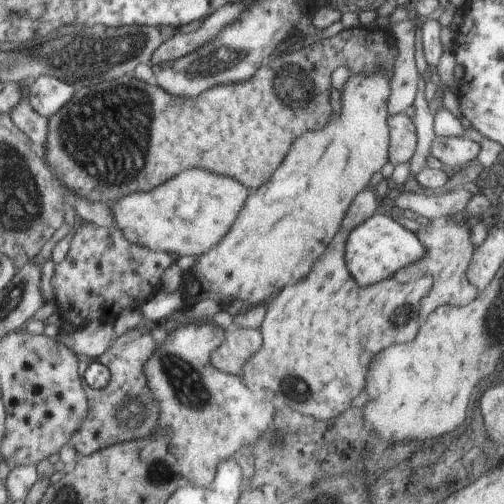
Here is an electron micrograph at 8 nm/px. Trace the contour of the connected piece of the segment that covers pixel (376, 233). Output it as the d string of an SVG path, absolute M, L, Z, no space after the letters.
M375 212L347 236L345 261L358 286L370 286L384 279L393 278L400 269L419 261L426 251L426 247L412 231L392 217Z

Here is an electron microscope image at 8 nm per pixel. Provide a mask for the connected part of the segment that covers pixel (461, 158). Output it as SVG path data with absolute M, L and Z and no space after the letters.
M467 136L434 137L430 147L430 156L442 161L445 169L452 172L472 162L478 156L480 145Z

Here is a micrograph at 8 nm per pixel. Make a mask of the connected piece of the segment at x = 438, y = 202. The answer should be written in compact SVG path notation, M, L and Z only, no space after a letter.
M470 187L456 188L446 194L403 192L397 197L395 203L401 210L408 208L434 222L438 219L452 218L458 212L465 214L471 196Z

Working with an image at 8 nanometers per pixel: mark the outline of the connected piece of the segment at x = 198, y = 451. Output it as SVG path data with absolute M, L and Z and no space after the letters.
M210 320L194 321L187 326L173 324L166 342L144 365L149 389L164 408L160 426L176 438L172 454L180 460L188 482L210 484L216 478L216 466L224 458L232 458L236 450L244 450L248 442L256 442L276 414L272 402L264 402L252 386L244 386L242 376L222 374L223 371L212 366L211 354L224 342L224 335L223 328L216 328Z

